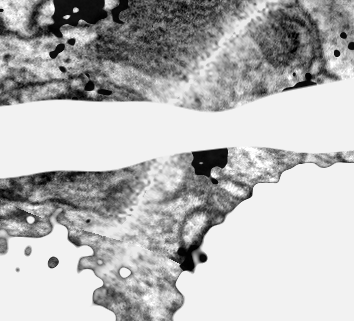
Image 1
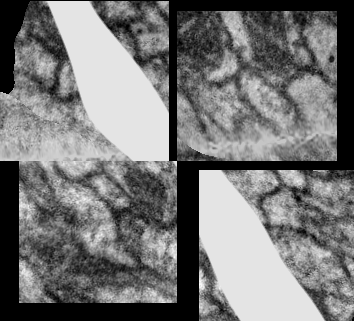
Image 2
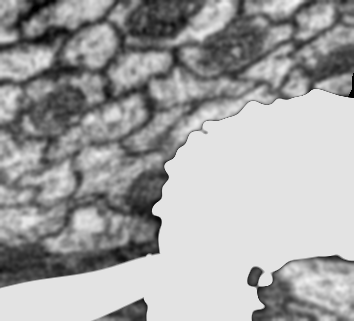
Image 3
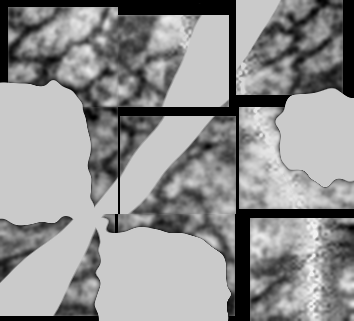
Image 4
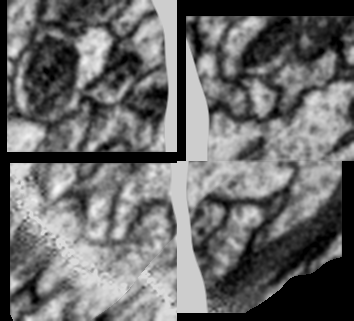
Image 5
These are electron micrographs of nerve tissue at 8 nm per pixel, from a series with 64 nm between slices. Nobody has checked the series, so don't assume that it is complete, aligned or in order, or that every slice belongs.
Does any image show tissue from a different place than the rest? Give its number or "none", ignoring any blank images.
1

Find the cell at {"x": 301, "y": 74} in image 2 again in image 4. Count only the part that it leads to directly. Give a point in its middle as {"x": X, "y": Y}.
{"x": 80, "y": 65}

